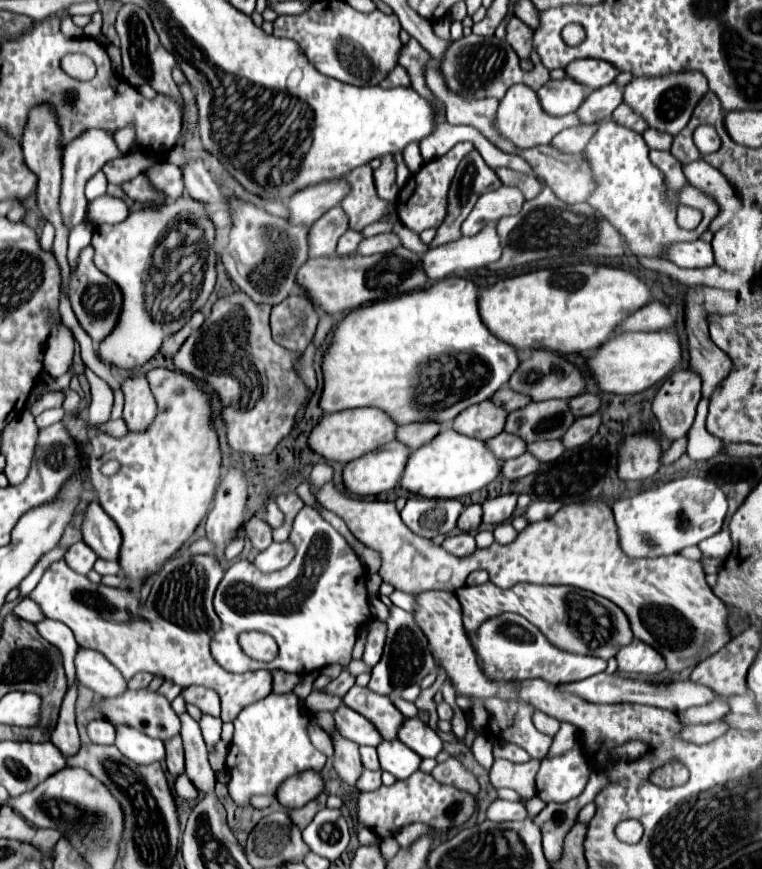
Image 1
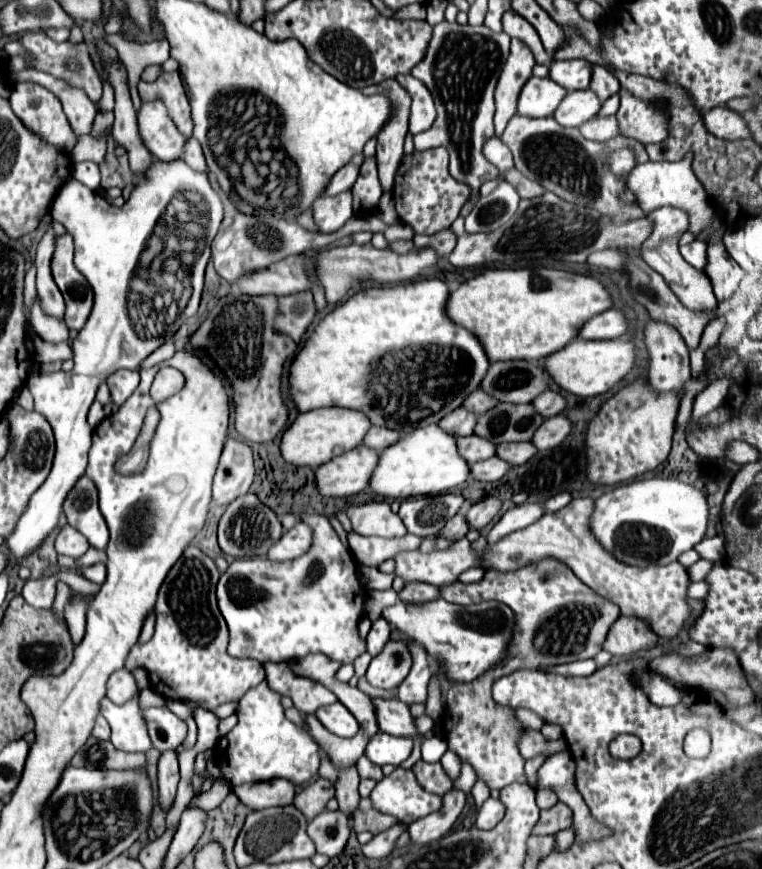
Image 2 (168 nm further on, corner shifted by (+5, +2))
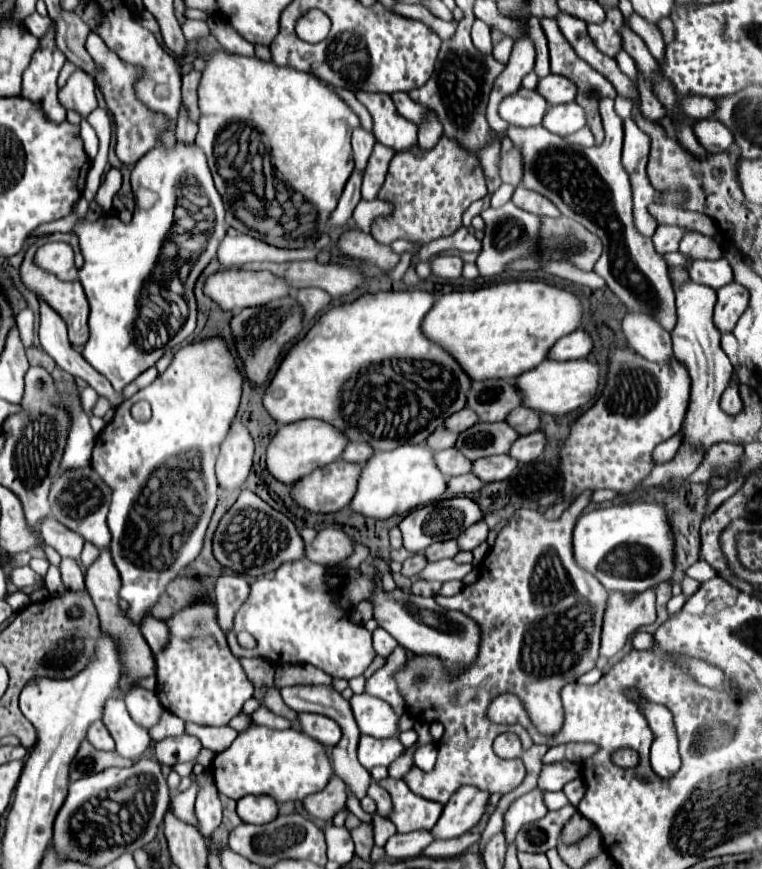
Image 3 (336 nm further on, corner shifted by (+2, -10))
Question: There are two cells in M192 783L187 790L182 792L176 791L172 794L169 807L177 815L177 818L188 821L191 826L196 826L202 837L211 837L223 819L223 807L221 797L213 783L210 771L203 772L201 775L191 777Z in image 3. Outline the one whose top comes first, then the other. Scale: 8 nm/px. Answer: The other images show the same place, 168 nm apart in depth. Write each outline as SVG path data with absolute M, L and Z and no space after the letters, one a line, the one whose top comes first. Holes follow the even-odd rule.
M210 771L195 777L199 781L199 792L196 795L194 809L196 828L202 837L211 837L223 819L221 797Z
M195 776L191 777L192 783L187 790L176 791L172 794L169 807L177 815L177 818L188 821L191 826L196 826L195 821L195 800L199 792L199 781Z

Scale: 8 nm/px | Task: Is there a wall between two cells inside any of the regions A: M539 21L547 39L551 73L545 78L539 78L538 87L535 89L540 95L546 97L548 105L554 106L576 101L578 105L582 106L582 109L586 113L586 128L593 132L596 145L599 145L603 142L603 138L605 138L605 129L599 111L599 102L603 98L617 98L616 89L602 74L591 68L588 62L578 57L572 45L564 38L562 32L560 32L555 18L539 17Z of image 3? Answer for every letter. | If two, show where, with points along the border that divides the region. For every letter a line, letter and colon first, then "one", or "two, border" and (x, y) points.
A: two, border (551, 73), (563, 75), (574, 84), (577, 88), (575, 100)

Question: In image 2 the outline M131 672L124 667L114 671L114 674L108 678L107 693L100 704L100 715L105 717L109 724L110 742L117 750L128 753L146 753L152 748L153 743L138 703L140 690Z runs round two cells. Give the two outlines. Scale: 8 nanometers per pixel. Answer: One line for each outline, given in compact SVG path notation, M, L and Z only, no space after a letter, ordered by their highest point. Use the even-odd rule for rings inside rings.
M124 667L114 671L114 674L108 678L106 697L113 703L122 705L131 701L133 697L138 697L140 690L131 672Z
M105 696L100 704L100 715L110 727L110 742L117 750L128 753L146 753L153 746L144 721L138 697L122 705Z

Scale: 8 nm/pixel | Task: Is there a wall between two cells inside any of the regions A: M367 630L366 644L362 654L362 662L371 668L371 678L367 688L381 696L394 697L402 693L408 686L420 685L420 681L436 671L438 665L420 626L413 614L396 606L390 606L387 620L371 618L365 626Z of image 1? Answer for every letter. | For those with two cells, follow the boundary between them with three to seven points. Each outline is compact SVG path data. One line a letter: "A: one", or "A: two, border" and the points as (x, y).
A: two, border (385, 621), (386, 631), (382, 653), (372, 668)

